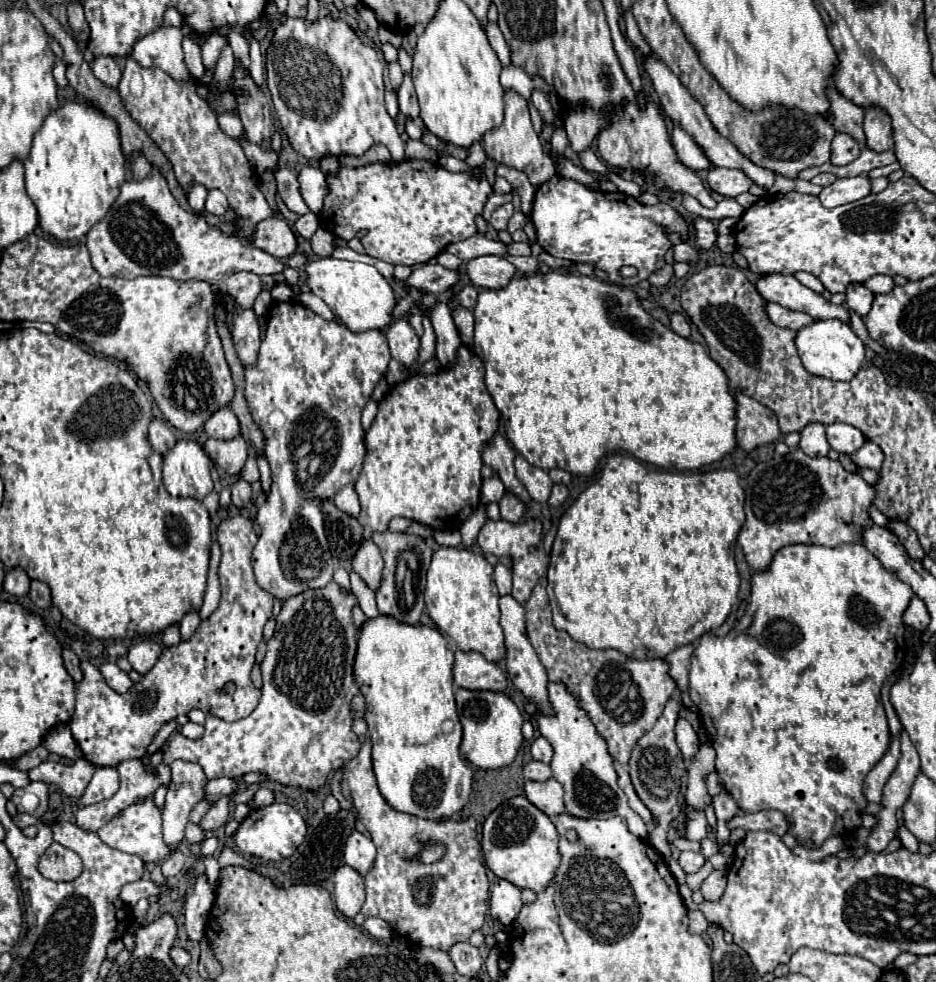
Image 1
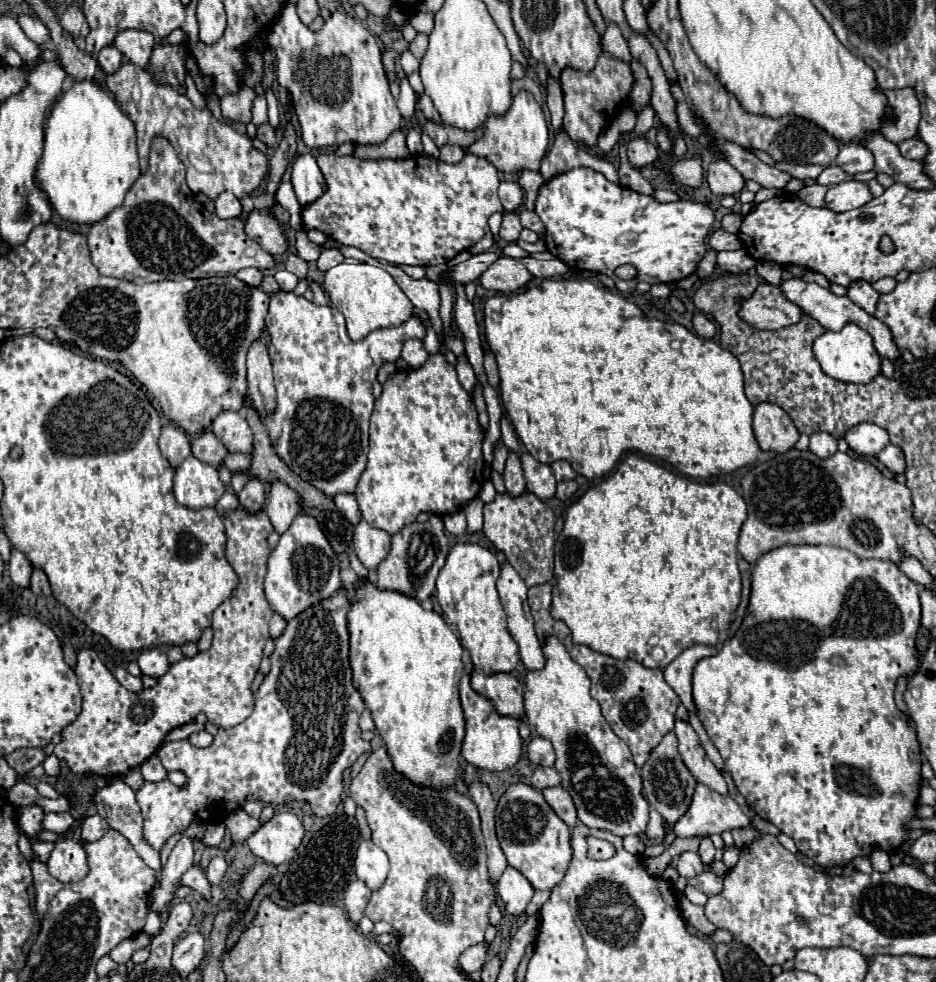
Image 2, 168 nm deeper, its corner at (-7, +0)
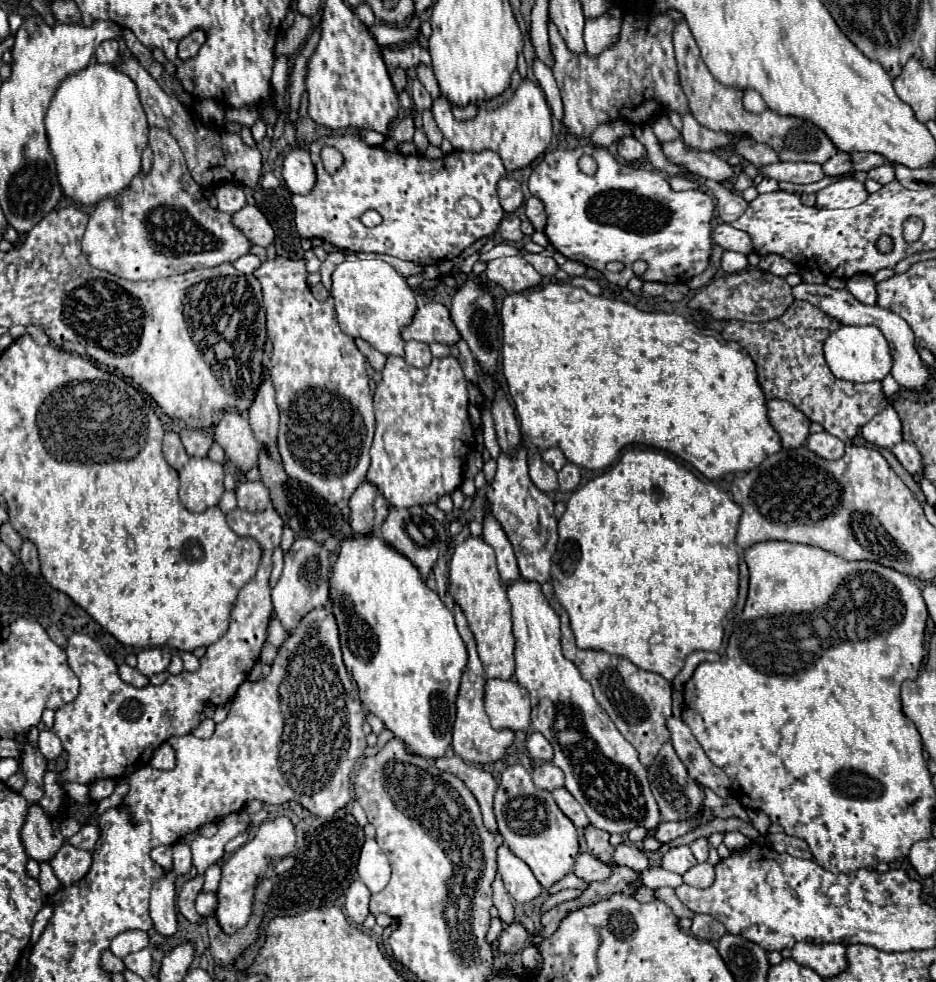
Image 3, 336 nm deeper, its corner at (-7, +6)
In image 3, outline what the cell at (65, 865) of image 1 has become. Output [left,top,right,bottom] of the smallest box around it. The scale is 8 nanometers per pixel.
[50,843,92,885]

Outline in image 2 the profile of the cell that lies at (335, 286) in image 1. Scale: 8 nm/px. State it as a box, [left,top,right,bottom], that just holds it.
[324,263,414,341]

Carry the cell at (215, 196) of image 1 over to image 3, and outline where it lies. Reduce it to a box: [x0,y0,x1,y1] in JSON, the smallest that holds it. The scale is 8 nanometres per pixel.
[214,181,246,213]

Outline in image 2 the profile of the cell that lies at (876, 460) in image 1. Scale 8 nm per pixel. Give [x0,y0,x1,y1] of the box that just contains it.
[878,445,906,473]

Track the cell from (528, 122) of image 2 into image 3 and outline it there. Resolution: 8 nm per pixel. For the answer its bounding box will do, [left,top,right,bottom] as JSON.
[432,79,552,171]

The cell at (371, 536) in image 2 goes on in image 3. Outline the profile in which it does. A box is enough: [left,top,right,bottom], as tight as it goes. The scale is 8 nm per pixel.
[348,483,388,535]

